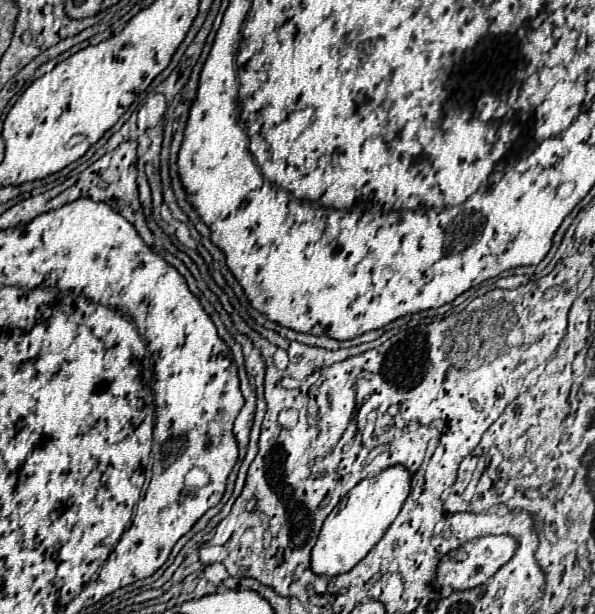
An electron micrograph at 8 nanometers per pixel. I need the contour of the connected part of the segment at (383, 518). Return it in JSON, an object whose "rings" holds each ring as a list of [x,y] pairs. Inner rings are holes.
{"rings":[[[403,464],[385,468],[377,476],[363,478],[357,486],[353,486],[323,522],[311,552],[311,570],[319,576],[337,576],[349,572],[383,538],[409,496],[409,488],[411,472]]]}

